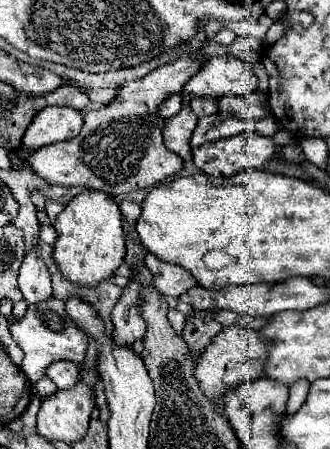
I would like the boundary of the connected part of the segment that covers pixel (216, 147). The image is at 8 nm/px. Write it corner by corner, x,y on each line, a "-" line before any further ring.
248,130
244,134
238,134
238,136
232,136
226,140
208,142
208,144
192,150
192,154
194,154
194,166
200,172
214,176
214,178
230,178
248,168
262,168
274,156
274,150
276,150
276,144
270,138
260,136
254,130

